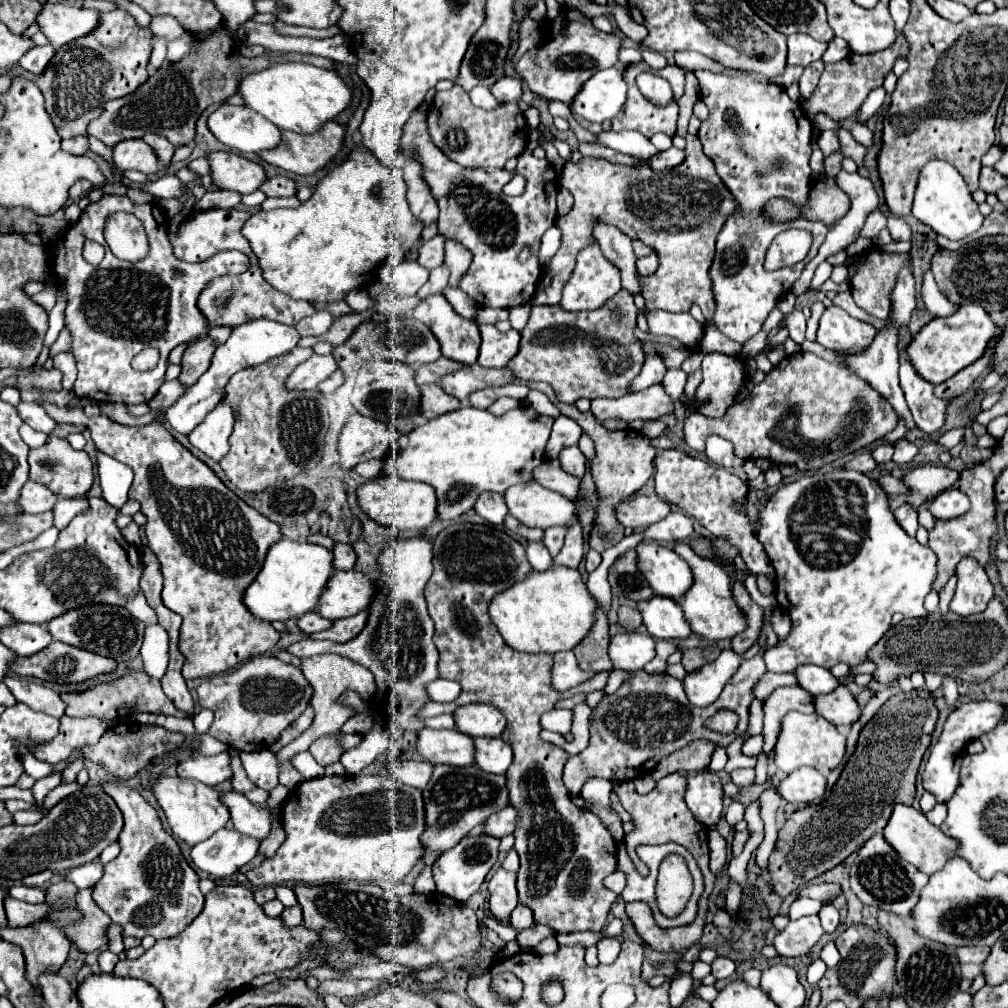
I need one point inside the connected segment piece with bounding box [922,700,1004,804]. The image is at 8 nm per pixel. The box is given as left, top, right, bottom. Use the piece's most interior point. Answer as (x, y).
(969, 721)

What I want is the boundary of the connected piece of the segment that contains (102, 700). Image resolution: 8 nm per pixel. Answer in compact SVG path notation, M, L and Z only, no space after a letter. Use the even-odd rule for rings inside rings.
M128 670L118 680L92 686L90 690L84 692L72 692L72 694L62 694L62 700L66 702L66 716L74 718L86 718L86 716L100 716L104 720L114 720L120 716L130 714L132 710L142 710L142 712L154 712L154 714L170 714L178 718L186 718L186 714L180 714L176 706L172 706L172 700L162 692L160 680L150 678L144 670Z

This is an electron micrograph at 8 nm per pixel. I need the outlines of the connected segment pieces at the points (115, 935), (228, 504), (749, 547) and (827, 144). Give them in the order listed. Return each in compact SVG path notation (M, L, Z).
M114 922L108 924L106 938L108 938L108 950L112 950L114 954L120 954L120 952L124 950L124 944L122 944L122 940L124 940L122 930L120 930L120 926L114 926Z
M40 402L46 414L58 424L74 424L90 430L96 448L110 458L128 464L134 470L134 482L130 486L130 500L140 502L140 512L146 516L146 536L148 546L154 550L162 564L164 590L162 602L166 608L182 616L180 628L180 652L184 654L182 676L186 680L206 678L210 674L222 674L236 668L242 660L260 656L272 650L280 638L268 622L254 618L242 604L242 594L246 586L256 578L268 546L282 538L278 524L264 518L258 510L250 508L232 490L228 490L220 478L198 458L194 458L182 444L178 444L172 434L162 424L146 426L122 426L106 416L86 416L82 408L56 406L52 402Z
M670 448L670 450L660 450L654 458L654 468L656 468L656 474L654 474L654 480L656 480L656 494L674 504L676 508L680 508L684 514L696 518L706 530L710 530L716 538L724 538L728 540L732 546L736 546L738 550L738 556L742 556L742 560L748 564L750 572L754 574L768 574L772 580L774 580L774 568L772 564L768 562L768 556L764 554L764 548L760 546L758 538L754 536L752 532L752 526L750 526L750 518L748 518L748 510L744 508L746 504L746 494L748 494L748 486L744 480L740 480L738 476L726 472L722 466L714 466L698 456L690 456L682 450L676 450L676 448Z
M826 130L826 132L822 132L822 134L820 134L820 138L818 138L818 146L820 146L820 150L822 150L822 154L824 154L824 156L832 154L834 150L838 150L838 148L840 148L840 144L838 144L836 132L834 132L834 130Z

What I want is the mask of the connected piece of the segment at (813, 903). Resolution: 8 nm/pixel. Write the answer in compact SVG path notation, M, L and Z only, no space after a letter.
M798 898L790 908L790 920L798 920L800 916L806 916L806 914L818 914L820 908L826 904L830 904L830 902L820 902L820 900L812 900L812 898Z

